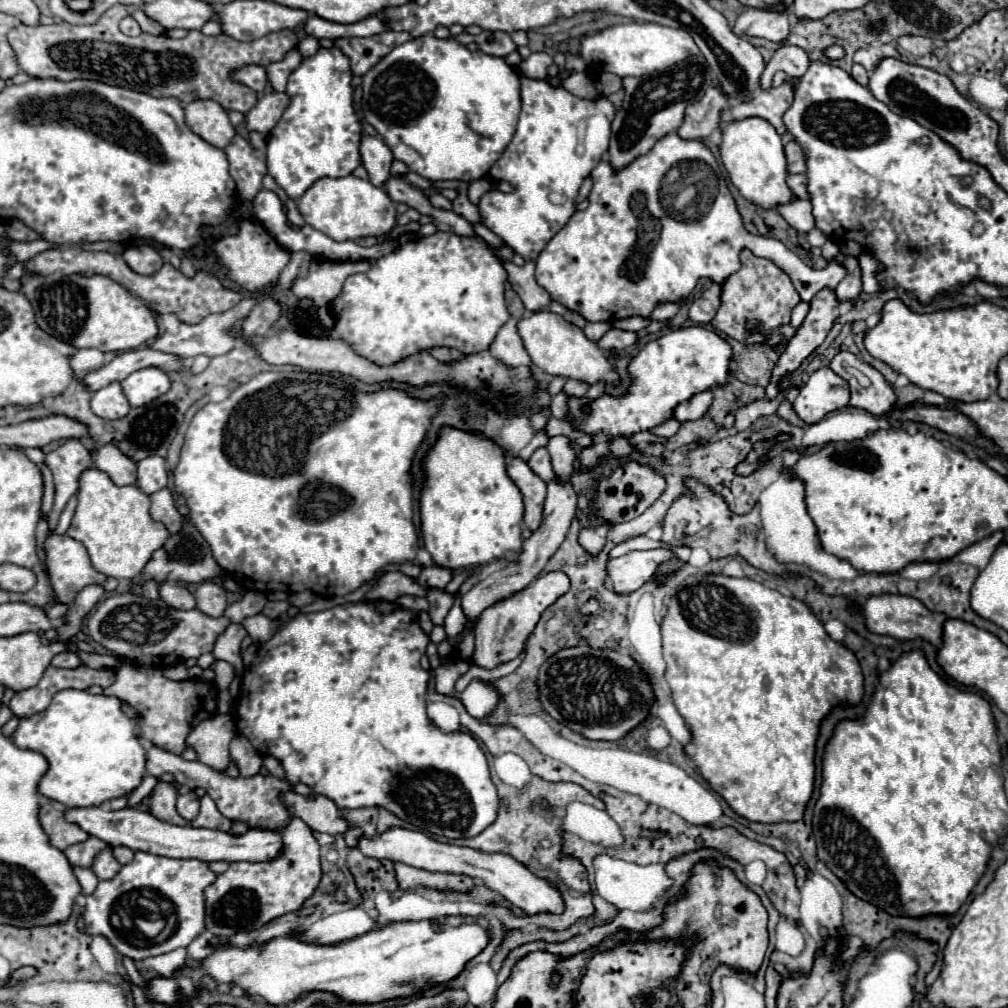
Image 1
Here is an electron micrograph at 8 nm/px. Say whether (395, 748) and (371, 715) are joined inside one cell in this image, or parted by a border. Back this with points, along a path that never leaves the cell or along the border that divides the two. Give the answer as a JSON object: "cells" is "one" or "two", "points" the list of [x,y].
{"cells":"one","points":[[381,723]]}

